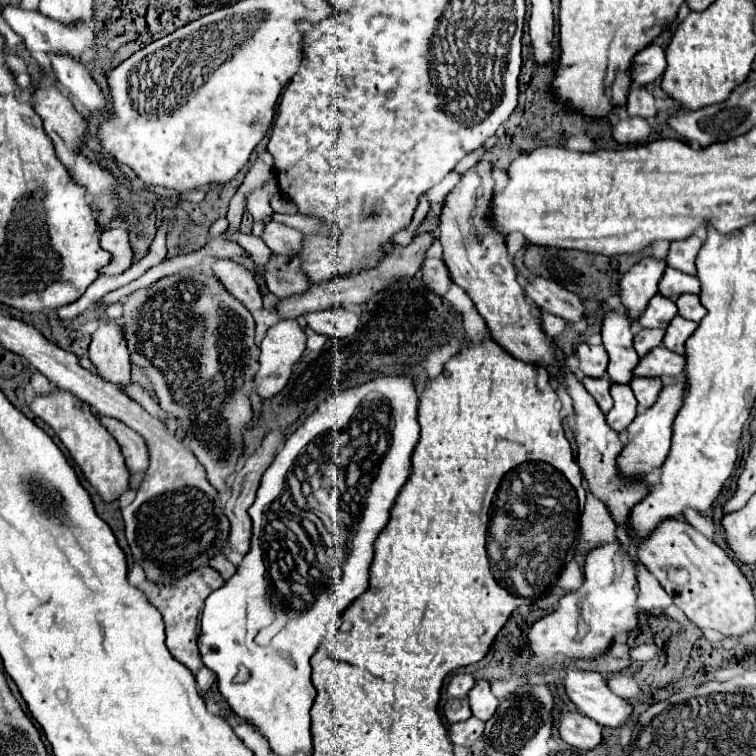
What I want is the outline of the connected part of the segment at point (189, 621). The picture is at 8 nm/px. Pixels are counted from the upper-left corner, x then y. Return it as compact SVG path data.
M197 568L195 572L189 572L185 576L185 580L179 580L175 582L173 588L159 588L157 584L151 584L151 582L141 582L139 584L139 590L147 596L147 600L161 612L163 616L163 622L165 622L165 630L167 630L167 648L173 652L173 656L185 664L195 680L197 680L197 686L199 690L207 692L213 682L215 682L215 674L203 664L201 660L201 652L199 652L199 646L197 646L197 638L199 638L199 632L197 632L197 620L199 620L199 614L203 612L203 602L205 598L215 592L217 588L221 588L225 584L225 580L221 578L221 574L213 568Z

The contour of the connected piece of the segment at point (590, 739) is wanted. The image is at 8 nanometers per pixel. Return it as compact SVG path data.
M561 712L557 728L559 736L575 748L593 750L601 746L601 726L579 712Z

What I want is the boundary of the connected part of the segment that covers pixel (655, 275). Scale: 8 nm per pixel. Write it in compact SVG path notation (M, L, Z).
M643 258L621 280L621 300L629 316L635 320L641 310L647 308L647 302L657 294L657 284L665 272L665 260Z

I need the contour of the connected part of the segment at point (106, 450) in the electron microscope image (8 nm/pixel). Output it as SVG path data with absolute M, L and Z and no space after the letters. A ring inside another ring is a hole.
M53 390L47 396L35 396L29 402L29 408L33 414L43 418L53 428L57 438L69 450L71 458L83 470L85 478L97 488L97 492L101 494L101 498L105 502L119 498L129 488L129 472L127 472L127 466L123 464L121 448L115 442L115 438L107 432L107 428L101 424L99 416L93 414L93 410L87 402L79 400L71 392Z

